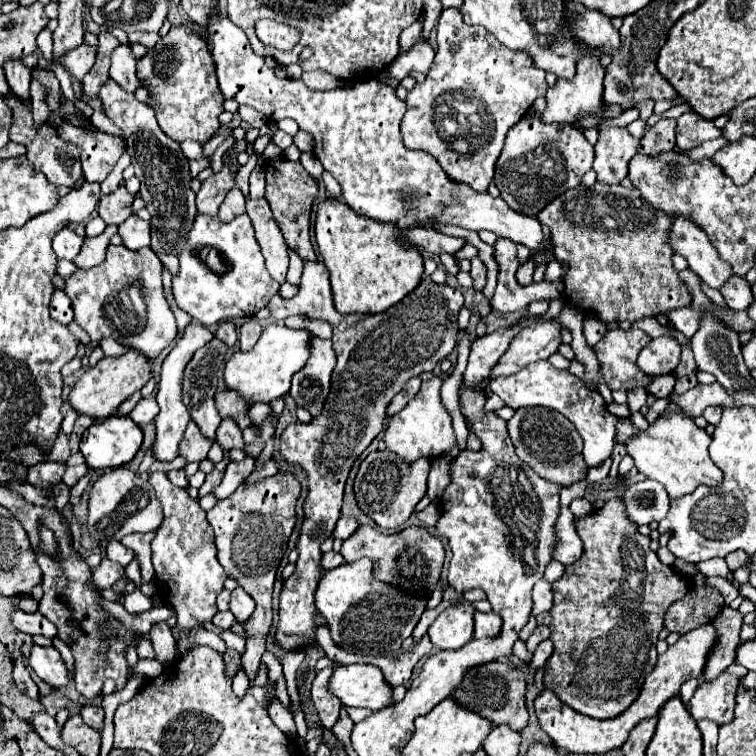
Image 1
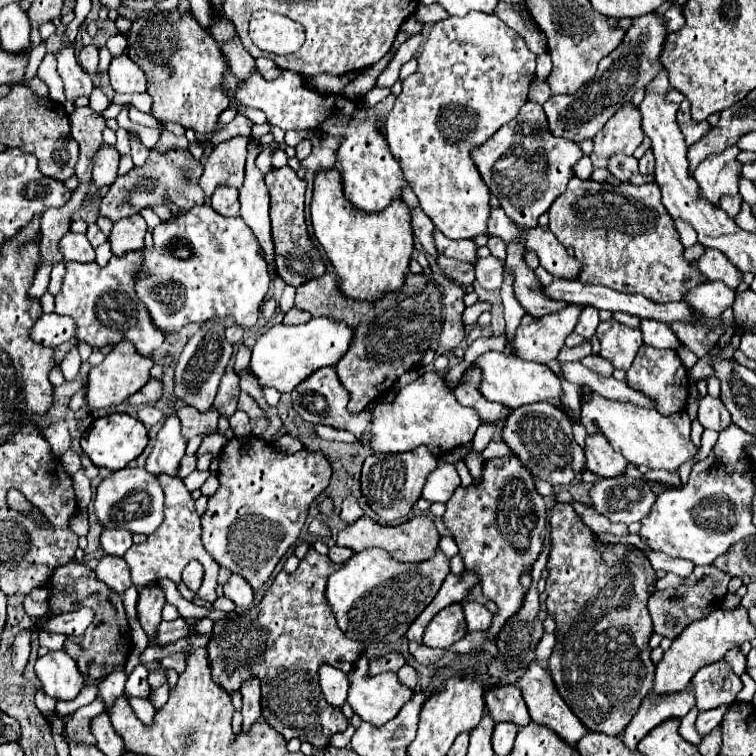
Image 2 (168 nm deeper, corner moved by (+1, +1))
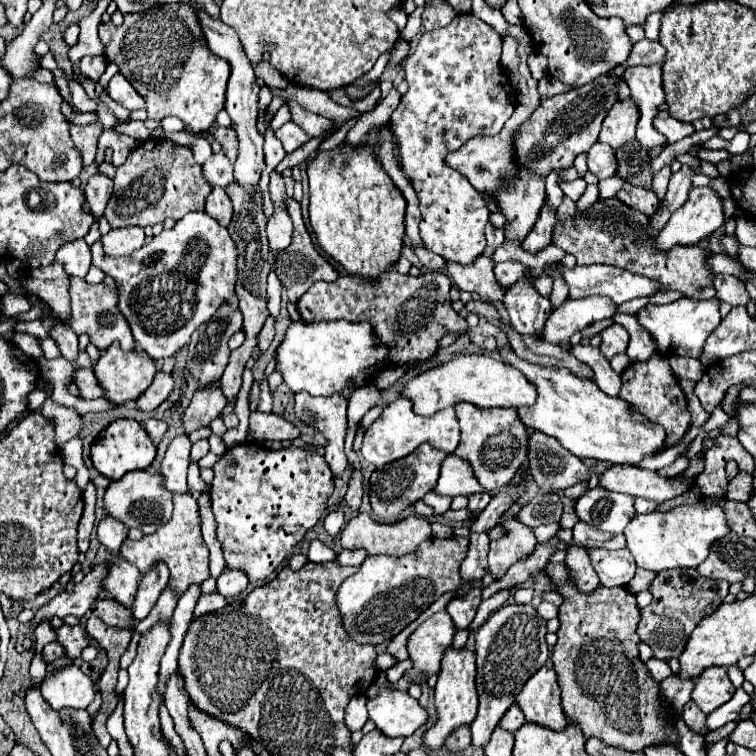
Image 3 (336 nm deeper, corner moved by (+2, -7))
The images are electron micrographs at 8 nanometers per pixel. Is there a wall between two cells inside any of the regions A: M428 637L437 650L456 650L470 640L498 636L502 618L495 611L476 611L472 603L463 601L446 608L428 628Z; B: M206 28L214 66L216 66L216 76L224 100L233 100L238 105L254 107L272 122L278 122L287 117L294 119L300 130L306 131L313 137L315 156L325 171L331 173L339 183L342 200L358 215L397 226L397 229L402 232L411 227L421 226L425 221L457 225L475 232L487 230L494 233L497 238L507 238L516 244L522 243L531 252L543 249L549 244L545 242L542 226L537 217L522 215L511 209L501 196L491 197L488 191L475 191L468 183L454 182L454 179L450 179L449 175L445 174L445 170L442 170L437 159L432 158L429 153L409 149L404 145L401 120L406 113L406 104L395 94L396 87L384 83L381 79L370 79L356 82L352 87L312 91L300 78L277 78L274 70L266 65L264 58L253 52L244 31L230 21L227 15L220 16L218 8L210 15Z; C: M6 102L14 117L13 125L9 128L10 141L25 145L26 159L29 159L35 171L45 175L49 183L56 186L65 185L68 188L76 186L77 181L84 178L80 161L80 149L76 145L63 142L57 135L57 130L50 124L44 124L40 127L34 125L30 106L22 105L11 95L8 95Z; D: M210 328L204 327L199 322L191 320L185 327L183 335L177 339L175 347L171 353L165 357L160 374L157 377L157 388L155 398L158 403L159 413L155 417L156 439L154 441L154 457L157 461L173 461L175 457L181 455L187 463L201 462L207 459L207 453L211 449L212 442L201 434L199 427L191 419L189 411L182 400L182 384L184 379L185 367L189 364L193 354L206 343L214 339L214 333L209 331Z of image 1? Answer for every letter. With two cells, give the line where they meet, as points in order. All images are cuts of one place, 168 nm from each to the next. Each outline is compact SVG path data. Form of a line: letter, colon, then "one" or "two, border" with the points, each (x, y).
A: two, border (476, 611), (473, 614), (474, 639)
B: one
C: one
D: two, border (192, 420), (186, 425), (182, 438), (177, 445), (178, 454)

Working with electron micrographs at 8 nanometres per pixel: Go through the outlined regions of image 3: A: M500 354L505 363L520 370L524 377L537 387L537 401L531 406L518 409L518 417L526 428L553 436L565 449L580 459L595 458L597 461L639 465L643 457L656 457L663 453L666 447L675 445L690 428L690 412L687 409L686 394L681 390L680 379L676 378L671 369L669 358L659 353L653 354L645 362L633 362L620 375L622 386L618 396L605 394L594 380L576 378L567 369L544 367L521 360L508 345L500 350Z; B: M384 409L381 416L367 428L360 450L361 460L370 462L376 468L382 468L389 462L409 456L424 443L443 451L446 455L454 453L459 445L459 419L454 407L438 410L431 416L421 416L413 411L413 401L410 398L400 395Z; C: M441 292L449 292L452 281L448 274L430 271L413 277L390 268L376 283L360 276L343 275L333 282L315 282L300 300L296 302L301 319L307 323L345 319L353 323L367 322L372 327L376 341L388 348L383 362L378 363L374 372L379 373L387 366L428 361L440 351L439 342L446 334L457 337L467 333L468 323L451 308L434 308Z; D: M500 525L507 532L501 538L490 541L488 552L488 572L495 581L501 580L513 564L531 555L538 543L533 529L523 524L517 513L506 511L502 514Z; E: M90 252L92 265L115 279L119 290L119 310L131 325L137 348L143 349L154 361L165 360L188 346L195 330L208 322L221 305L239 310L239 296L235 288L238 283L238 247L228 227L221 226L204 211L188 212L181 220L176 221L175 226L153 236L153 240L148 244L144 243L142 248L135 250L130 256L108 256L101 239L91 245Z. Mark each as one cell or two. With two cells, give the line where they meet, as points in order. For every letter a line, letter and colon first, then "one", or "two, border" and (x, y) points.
A: two, border (618, 396), (628, 401), (650, 421), (658, 423), (662, 427), (665, 431), (666, 446)
B: one
C: one
D: one
E: one

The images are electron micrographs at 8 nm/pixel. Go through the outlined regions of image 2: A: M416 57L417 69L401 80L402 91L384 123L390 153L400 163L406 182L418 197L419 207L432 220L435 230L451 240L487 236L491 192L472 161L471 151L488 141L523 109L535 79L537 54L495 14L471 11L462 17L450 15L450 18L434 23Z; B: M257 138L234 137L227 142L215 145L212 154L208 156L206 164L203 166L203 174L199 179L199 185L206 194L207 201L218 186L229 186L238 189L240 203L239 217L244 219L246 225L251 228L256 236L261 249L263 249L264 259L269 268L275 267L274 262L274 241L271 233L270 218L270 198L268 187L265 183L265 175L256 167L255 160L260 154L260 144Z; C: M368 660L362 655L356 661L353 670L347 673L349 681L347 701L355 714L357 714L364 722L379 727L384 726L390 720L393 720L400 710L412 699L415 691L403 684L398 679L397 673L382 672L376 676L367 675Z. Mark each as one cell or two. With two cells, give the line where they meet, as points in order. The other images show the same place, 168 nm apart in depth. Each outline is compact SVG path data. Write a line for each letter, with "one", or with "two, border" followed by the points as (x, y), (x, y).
A: one
B: two, border (248, 137), (243, 181), (239, 188)
C: one

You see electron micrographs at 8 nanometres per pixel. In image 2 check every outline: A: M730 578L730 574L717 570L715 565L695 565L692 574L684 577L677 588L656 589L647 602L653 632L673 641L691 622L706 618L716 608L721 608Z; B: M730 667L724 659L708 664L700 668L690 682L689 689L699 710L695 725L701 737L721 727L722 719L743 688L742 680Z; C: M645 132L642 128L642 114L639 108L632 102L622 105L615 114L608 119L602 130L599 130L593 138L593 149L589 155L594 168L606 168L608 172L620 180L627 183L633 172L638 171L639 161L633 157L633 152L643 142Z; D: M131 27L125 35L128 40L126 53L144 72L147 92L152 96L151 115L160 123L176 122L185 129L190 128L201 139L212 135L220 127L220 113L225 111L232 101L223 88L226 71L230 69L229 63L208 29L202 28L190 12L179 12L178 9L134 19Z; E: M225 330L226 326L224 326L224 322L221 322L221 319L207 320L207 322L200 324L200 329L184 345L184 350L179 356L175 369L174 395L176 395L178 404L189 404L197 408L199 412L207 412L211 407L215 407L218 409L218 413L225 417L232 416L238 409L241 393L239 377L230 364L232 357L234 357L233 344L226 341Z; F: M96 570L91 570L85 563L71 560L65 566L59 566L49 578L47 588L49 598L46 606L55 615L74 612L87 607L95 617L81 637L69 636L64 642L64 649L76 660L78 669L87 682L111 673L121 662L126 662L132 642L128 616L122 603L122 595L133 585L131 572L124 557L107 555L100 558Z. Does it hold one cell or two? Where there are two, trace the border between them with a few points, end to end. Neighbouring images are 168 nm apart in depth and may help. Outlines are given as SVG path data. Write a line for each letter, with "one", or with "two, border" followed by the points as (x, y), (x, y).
A: one
B: two, border (729, 705), (722, 704), (699, 712)
C: two, border (632, 156), (618, 152), (607, 160), (605, 167)
D: one
E: two, border (230, 364), (224, 370), (219, 380), (212, 402), (213, 406)
F: two, border (94, 570), (97, 577), (121, 596)

